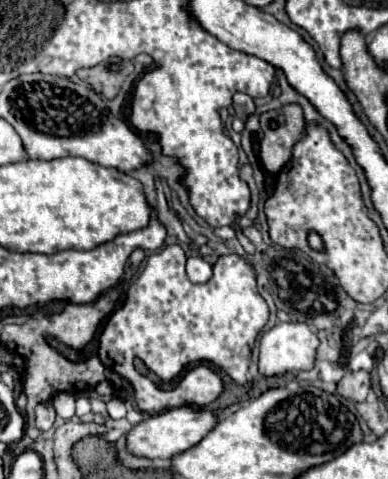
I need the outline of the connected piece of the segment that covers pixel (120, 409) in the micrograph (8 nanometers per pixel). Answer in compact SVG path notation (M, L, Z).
M111 398L109 402L107 402L107 410L109 410L109 416L111 418L125 418L125 404L123 404L123 400L119 400L119 398Z

